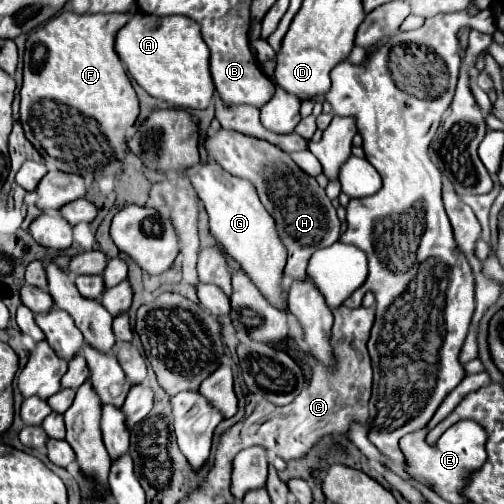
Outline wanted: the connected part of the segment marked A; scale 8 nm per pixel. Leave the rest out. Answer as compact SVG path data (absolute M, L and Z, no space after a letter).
M138 12L116 36L116 52L120 60L126 64L128 72L136 78L136 82L154 98L172 102L178 108L202 110L212 102L214 82L210 76L210 50L200 34L200 24L186 16L152 16Z

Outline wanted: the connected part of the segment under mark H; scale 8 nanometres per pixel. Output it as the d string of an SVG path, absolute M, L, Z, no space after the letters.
M218 130L212 136L208 136L206 150L210 154L210 160L218 162L226 172L246 178L256 186L260 202L274 218L278 236L288 250L284 276L290 276L294 280L304 280L306 266L314 250L330 246L340 238L340 220L324 188L318 186L316 178L304 174L294 164L290 154L286 154L278 146L272 146L270 142L252 136L244 136L234 130Z

